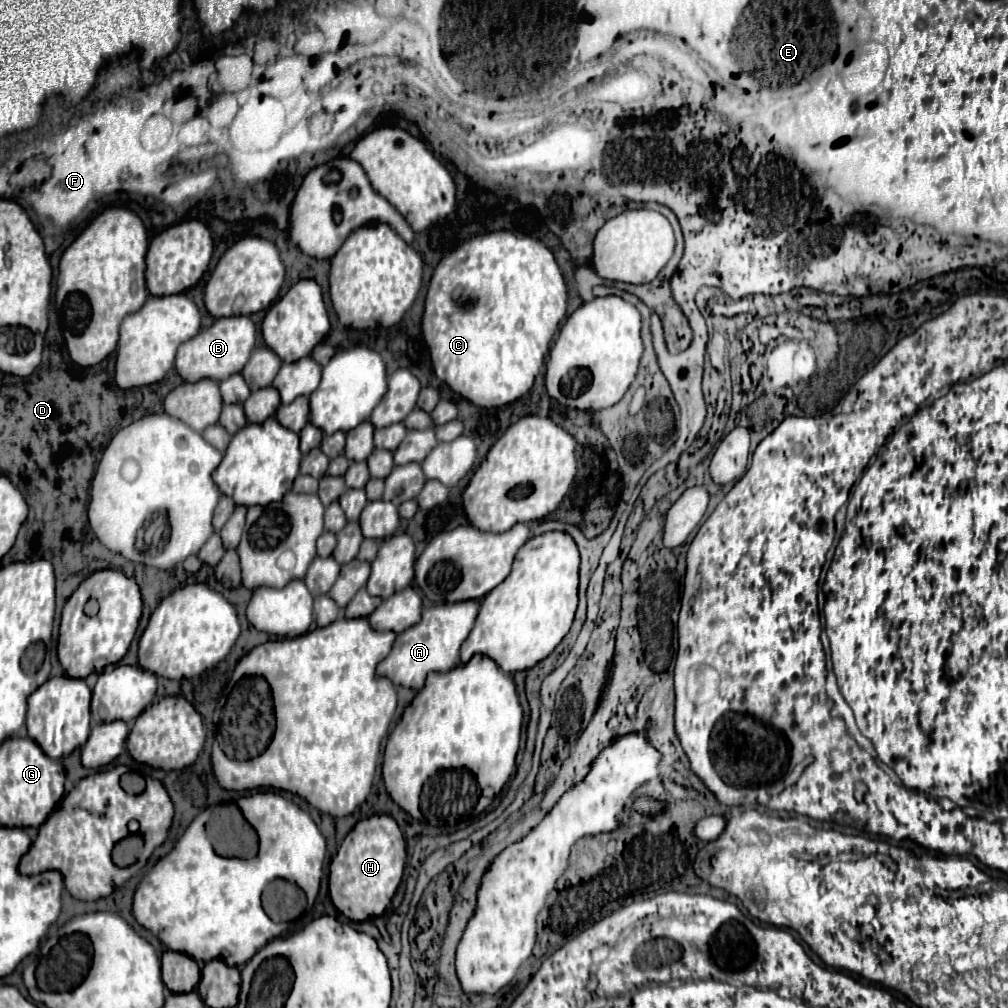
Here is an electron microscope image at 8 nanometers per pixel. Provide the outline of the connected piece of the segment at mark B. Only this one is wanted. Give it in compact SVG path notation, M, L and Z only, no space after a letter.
M232 316L232 318L218 318L210 328L200 330L196 338L190 338L180 346L176 354L176 370L186 382L196 382L196 378L212 378L222 382L224 378L242 372L244 364L256 342L256 328L248 316Z

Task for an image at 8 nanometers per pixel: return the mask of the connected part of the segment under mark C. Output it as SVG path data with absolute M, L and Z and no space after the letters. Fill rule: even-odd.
M500 230L466 240L440 260L428 284L422 334L430 350L434 374L454 392L482 408L500 408L524 396L544 364L560 322L566 316L568 291L554 254L536 238Z

